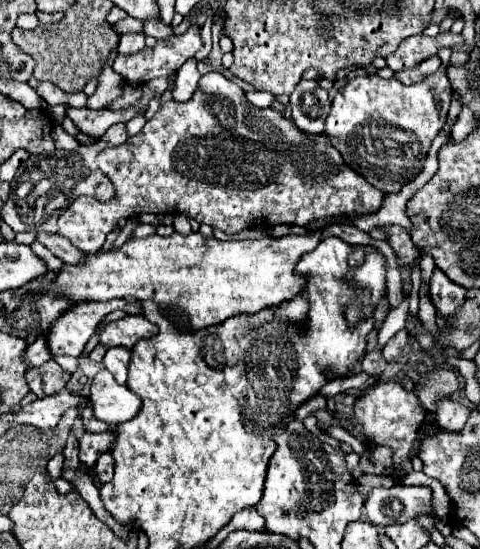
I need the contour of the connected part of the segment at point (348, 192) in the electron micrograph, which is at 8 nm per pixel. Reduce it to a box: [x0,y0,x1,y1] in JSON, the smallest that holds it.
[58,72,384,252]

